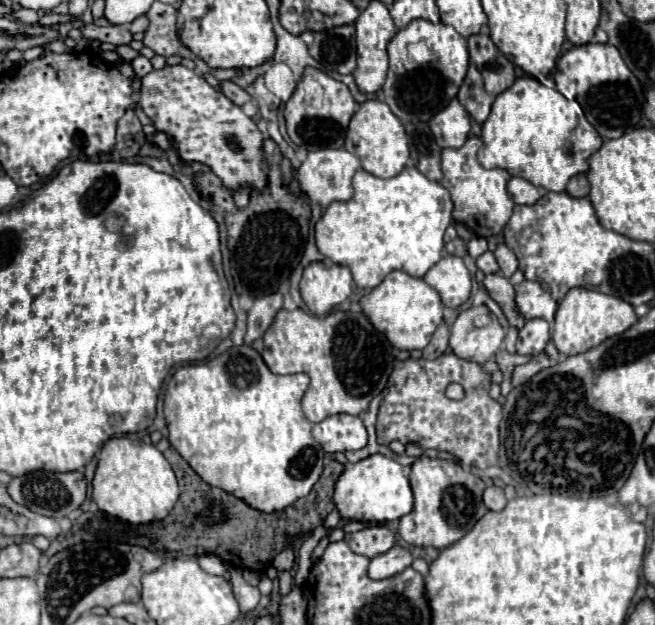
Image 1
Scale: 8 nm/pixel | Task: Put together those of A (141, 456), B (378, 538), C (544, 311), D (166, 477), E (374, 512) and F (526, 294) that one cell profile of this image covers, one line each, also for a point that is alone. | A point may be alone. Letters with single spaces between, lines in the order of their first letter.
A D
B
C F
E

